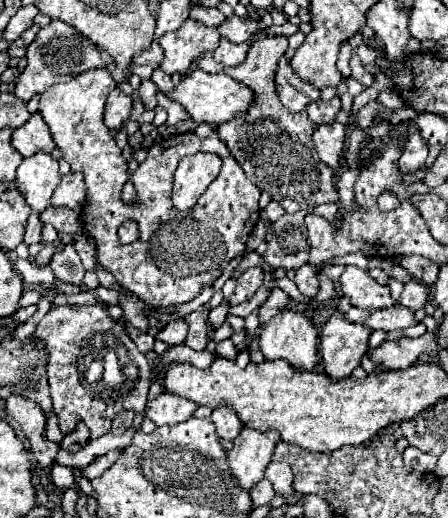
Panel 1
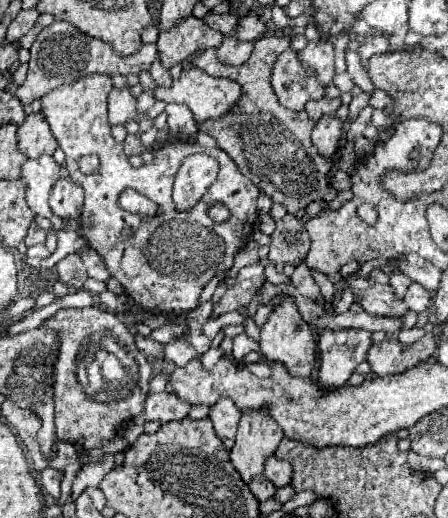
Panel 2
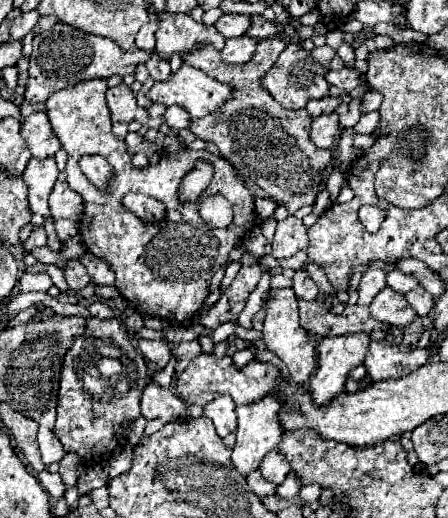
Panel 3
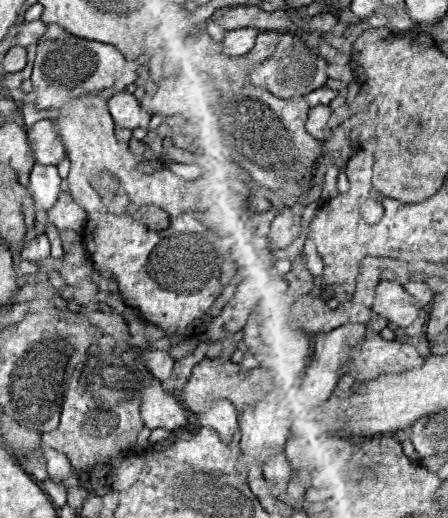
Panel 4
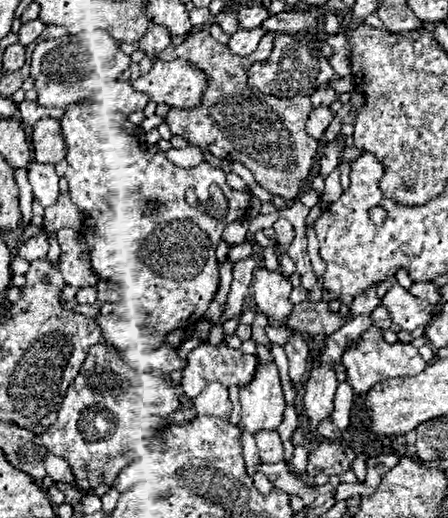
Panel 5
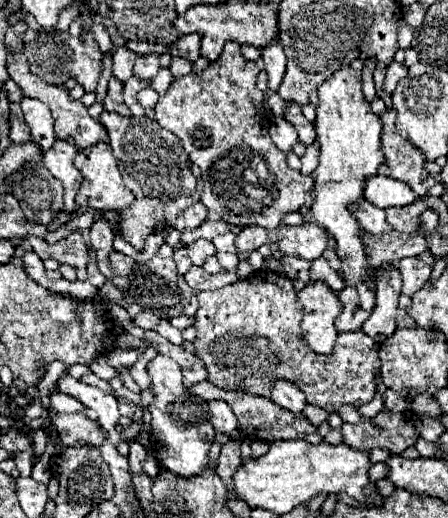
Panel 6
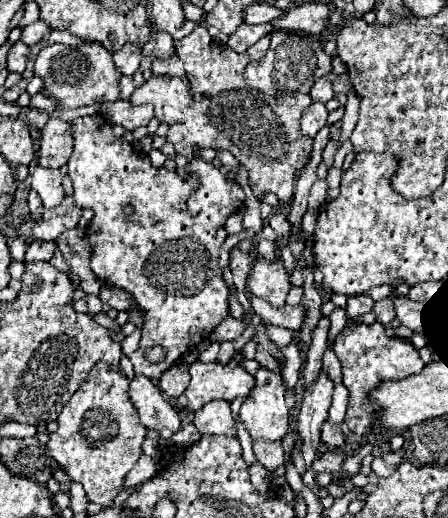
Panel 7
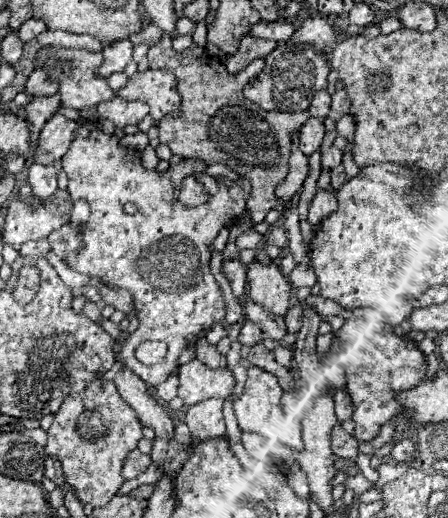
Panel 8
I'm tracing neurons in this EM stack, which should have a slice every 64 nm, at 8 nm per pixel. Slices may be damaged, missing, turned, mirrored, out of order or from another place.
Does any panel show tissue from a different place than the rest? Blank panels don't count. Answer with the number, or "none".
6

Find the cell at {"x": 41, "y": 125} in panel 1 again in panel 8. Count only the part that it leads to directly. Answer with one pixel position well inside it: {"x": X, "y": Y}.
{"x": 58, "y": 133}

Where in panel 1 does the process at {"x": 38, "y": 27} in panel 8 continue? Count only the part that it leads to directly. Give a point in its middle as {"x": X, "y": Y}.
{"x": 25, "y": 18}

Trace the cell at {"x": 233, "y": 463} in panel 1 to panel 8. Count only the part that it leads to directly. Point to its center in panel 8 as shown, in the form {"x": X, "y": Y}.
{"x": 258, "y": 410}

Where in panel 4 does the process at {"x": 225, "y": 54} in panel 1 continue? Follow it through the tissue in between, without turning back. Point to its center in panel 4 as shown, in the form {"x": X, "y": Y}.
{"x": 237, "y": 43}

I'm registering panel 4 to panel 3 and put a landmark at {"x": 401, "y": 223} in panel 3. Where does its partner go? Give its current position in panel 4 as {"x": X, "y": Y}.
{"x": 398, "y": 215}

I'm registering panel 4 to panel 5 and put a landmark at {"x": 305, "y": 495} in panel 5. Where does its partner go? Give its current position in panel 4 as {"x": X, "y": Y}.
{"x": 310, "y": 510}

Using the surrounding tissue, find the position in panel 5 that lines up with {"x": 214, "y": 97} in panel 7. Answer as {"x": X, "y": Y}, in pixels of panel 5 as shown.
{"x": 216, "y": 99}

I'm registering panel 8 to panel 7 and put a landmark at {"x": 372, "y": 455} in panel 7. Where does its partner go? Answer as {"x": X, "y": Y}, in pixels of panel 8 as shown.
{"x": 379, "y": 458}

